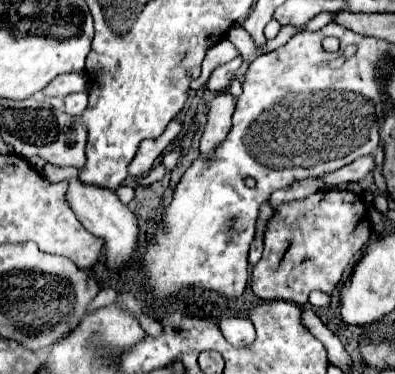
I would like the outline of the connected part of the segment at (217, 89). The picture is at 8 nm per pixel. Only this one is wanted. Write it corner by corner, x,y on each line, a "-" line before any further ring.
235,58
235,60
227,62
227,64
217,66
217,68
213,70
209,82
207,82
207,88
209,88
213,94
223,94
223,92
227,92
227,90
229,90
229,84
231,84
231,80
233,80
233,76
235,76
235,72
237,72
239,66
241,66
241,58

